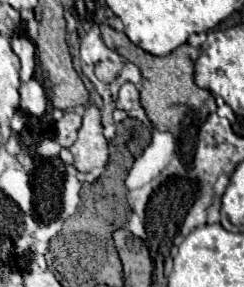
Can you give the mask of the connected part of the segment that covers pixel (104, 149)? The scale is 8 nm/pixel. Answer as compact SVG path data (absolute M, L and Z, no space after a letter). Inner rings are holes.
M88 105L82 115L82 127L78 131L78 139L70 147L74 155L74 167L82 173L104 169L108 163L108 141L102 135L100 111L96 105Z

